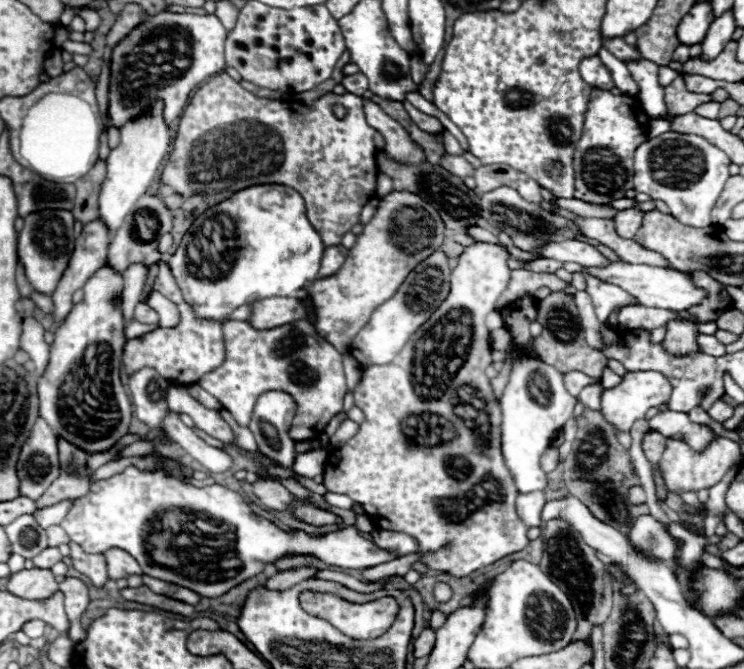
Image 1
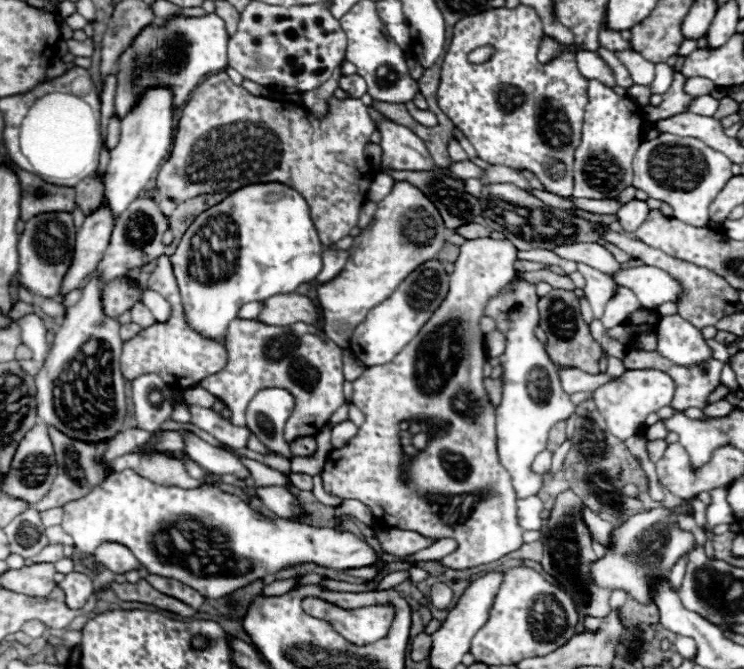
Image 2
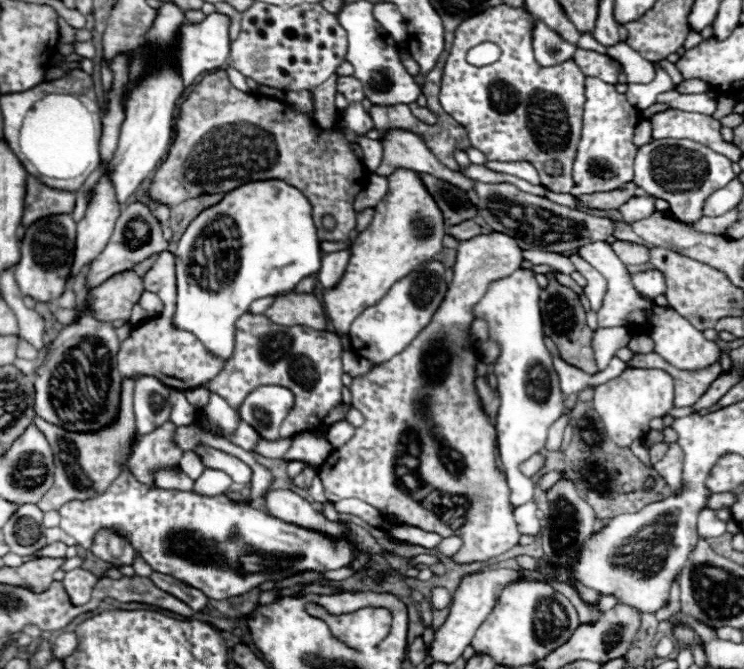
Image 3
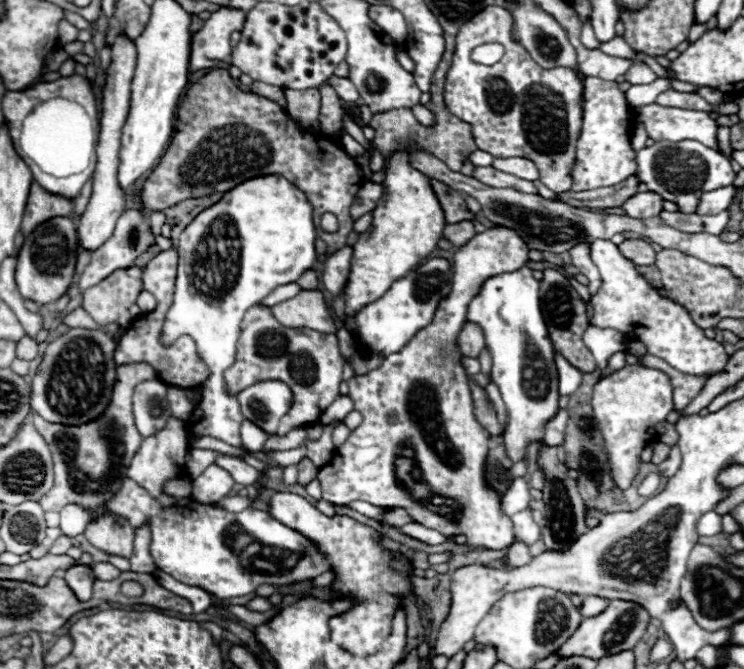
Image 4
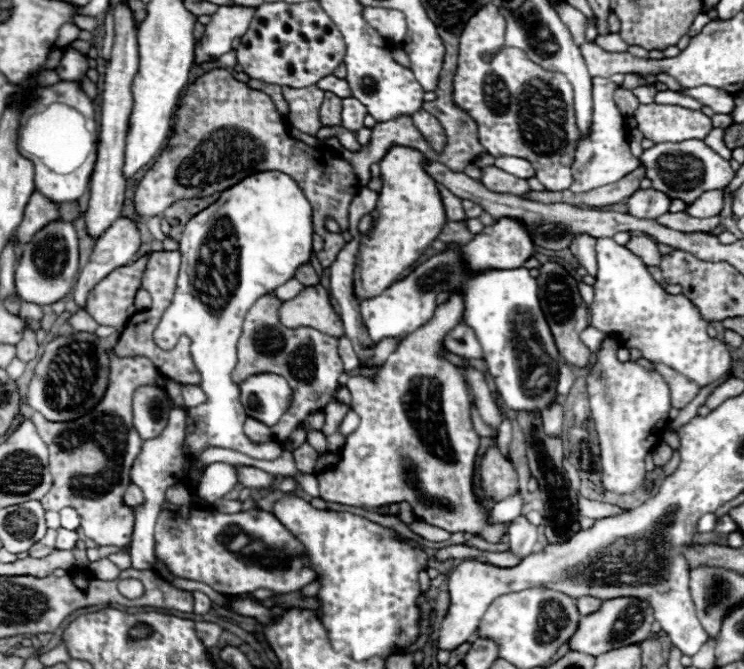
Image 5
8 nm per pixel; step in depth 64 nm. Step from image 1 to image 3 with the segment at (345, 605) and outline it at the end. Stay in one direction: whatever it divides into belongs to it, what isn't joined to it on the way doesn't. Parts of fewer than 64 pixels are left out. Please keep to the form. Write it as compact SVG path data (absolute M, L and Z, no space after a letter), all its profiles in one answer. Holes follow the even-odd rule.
M308 604L308 612L326 620L332 634L346 642L350 648L364 650L366 646L380 644L392 624L392 614L388 608L360 608L348 614L328 614L318 604Z

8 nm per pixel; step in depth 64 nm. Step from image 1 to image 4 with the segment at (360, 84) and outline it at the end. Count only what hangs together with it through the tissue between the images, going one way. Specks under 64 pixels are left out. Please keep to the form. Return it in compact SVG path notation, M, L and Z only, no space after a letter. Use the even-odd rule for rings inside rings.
M332 76L328 82L334 86L334 90L338 92L338 96L340 96L342 100L346 100L346 102L360 102L360 94L358 94L356 86L354 86L348 78Z

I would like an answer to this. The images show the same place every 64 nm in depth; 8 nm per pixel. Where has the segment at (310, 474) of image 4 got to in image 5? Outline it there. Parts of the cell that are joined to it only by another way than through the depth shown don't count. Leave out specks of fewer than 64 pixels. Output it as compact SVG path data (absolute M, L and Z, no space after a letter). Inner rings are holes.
M308 443L302 444L292 452L297 469L305 474L315 474L315 462L318 452Z

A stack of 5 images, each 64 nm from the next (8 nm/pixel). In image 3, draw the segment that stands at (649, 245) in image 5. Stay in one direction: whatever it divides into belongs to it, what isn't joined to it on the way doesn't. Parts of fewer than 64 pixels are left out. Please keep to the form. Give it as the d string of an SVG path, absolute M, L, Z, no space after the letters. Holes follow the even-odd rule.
M614 242L610 244L618 258L622 258L624 264L646 264L648 262L648 248L632 242Z

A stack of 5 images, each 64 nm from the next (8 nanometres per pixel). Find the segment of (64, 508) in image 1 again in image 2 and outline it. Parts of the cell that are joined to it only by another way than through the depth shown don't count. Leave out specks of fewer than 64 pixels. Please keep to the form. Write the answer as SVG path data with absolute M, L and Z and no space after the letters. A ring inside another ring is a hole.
M52 508L52 510L46 510L46 512L40 512L40 518L42 518L42 526L48 528L48 526L56 526L62 522L62 508Z

